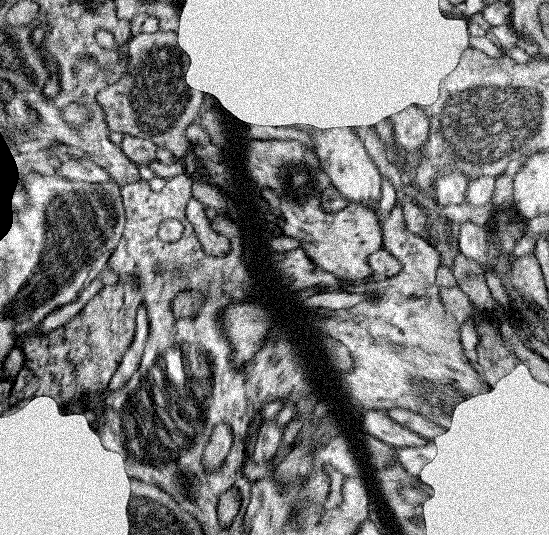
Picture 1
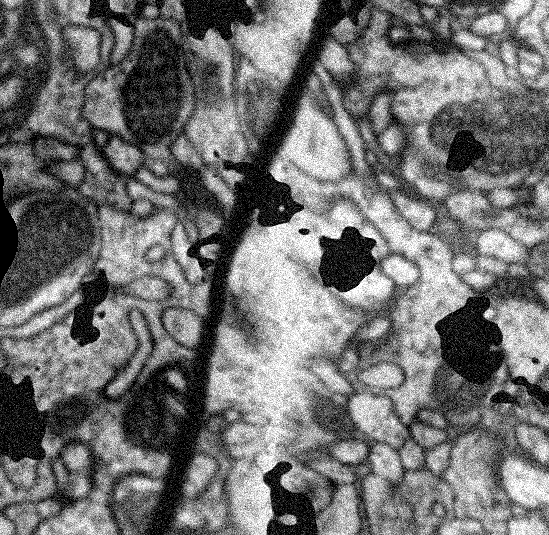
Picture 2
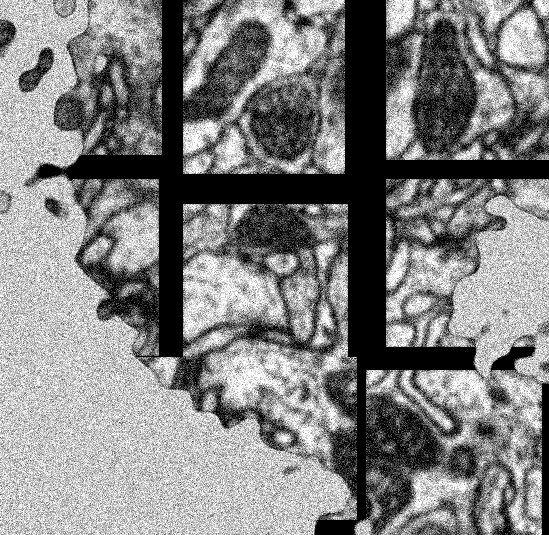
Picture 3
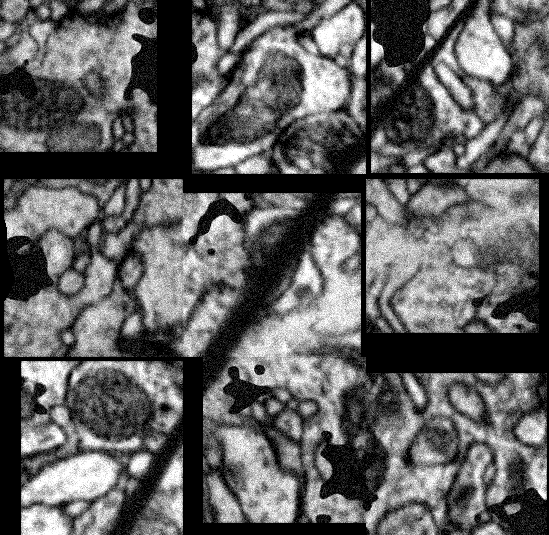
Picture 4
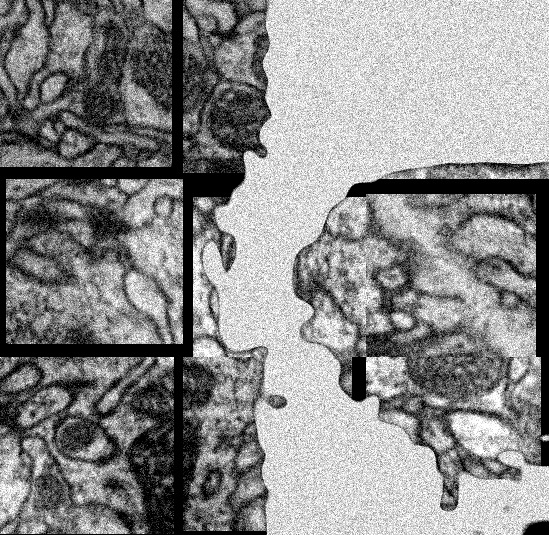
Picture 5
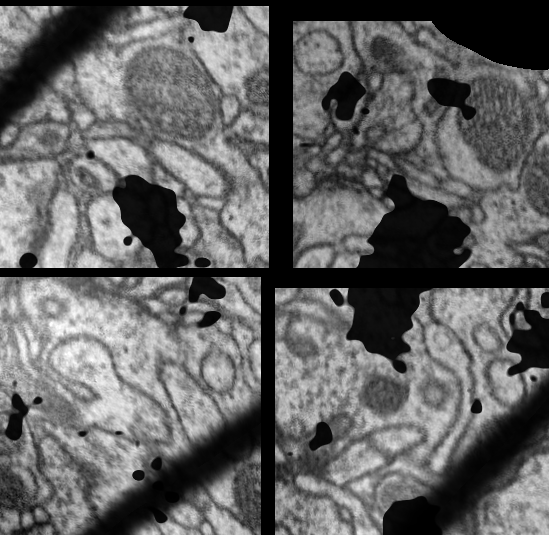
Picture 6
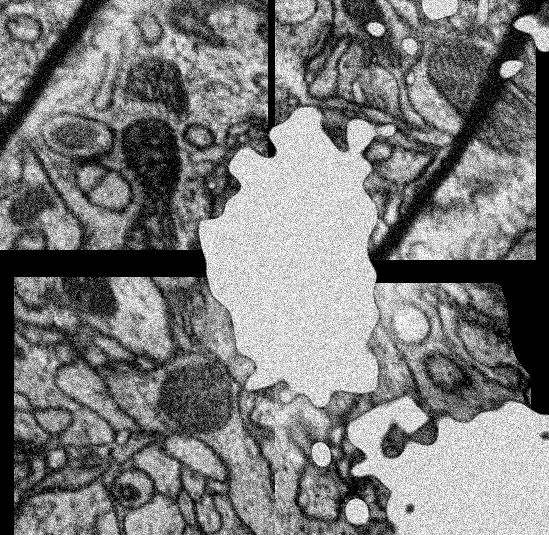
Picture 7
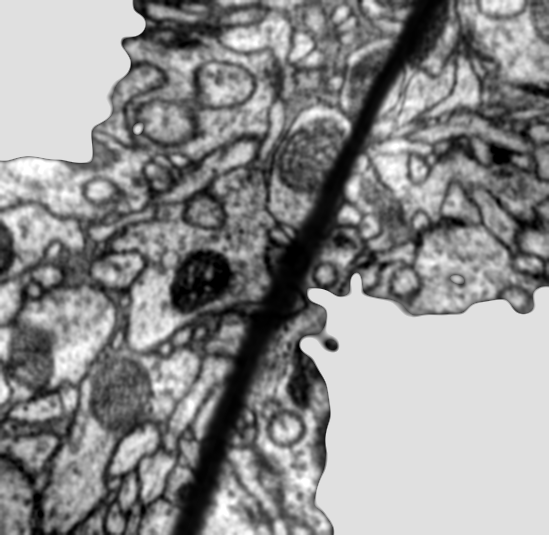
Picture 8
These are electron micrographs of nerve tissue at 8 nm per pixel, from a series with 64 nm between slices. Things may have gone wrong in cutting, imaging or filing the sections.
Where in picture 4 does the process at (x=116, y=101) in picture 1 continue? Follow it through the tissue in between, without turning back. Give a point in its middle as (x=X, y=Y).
(x=418, y=109)

